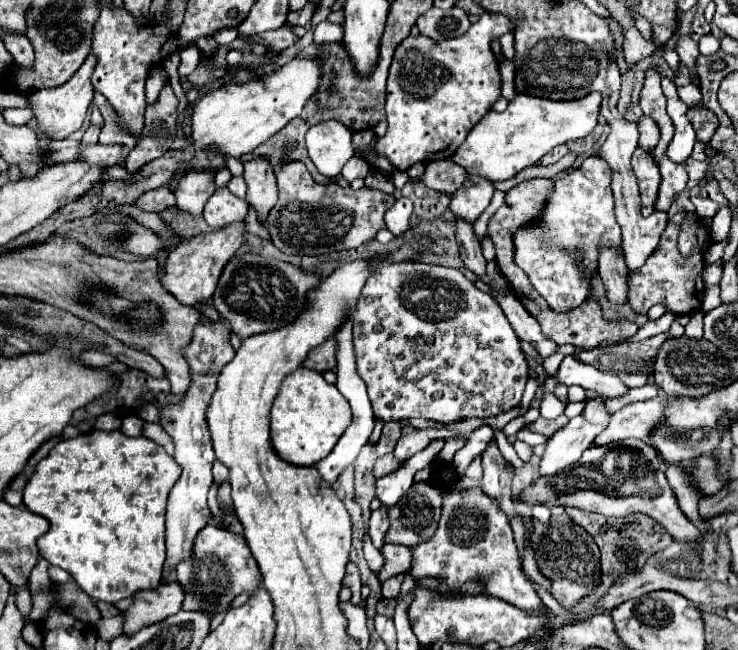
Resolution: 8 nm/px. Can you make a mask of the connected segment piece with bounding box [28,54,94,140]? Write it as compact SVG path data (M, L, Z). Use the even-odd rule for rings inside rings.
M90 54L86 58L86 62L82 64L82 68L78 70L78 74L74 74L74 78L70 78L70 82L62 84L60 88L34 92L28 98L30 108L34 112L34 118L38 120L38 130L44 132L46 136L50 136L50 140L62 140L62 138L74 134L76 130L80 130L84 116L88 112L88 106L92 102L92 96L94 96L94 88L92 88L92 82L90 82L92 68L94 68L94 56Z

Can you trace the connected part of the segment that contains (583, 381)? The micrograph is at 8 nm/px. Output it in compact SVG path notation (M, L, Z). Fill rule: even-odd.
M566 356L562 360L560 372L554 378L546 380L546 390L550 390L554 394L554 390L560 384L566 384L566 386L578 384L586 390L610 394L610 398L616 398L616 396L622 396L628 392L628 388L624 386L624 382L620 378L614 378L612 374L606 374L602 370L596 370L594 366L588 366L574 356Z

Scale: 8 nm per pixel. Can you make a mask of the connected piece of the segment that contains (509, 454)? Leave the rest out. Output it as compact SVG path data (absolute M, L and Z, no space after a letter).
M495 430L495 432L495 440L502 456L505 458L506 461L512 464L515 467L515 469L520 468L524 463L518 457L513 445L508 442L507 437L504 435L502 430Z

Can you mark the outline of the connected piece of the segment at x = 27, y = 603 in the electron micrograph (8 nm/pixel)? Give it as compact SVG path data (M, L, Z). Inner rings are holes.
M20 586L16 590L16 600L18 600L18 610L22 612L24 620L30 622L30 612L32 612L32 596L30 596L30 590L26 586Z

